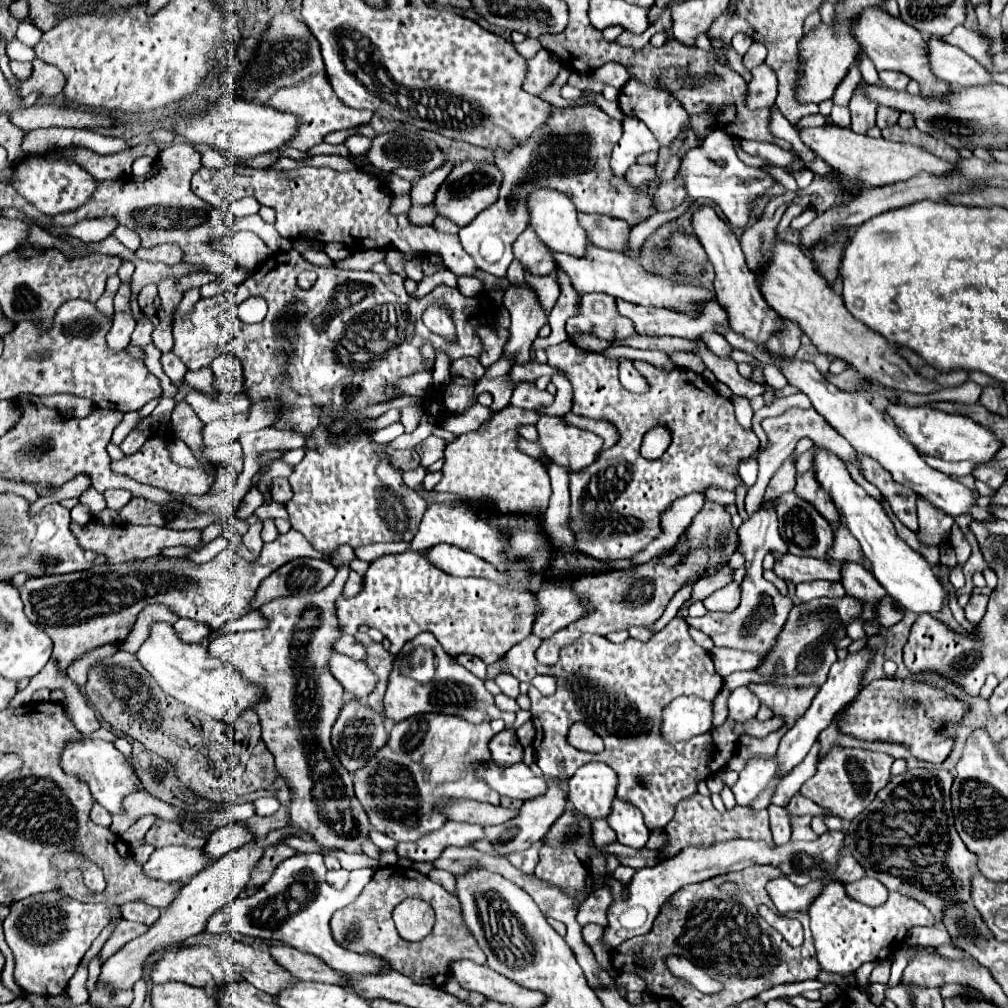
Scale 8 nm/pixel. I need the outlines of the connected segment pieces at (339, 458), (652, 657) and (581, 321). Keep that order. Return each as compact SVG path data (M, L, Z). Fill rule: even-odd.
M286 251L286 253L274 253L264 265L260 265L242 285L212 297L212 299L200 299L194 305L194 311L174 323L174 347L172 351L184 361L186 367L208 367L214 357L220 357L222 353L236 353L244 367L244 389L252 403L258 401L278 401L280 409L276 413L274 427L276 429L290 429L300 433L310 433L306 455L304 459L294 467L290 479L290 485L296 493L290 507L296 507L298 511L288 511L289 522L292 529L300 531L308 543L324 553L334 555L338 547L350 545L350 547L362 547L378 541L412 541L420 519L428 507L428 503L412 491L404 479L402 471L390 463L388 453L384 451L386 443L372 441L374 429L368 429L364 423L374 421L362 415L368 407L378 403L388 403L402 393L398 391L396 383L402 377L410 377L418 371L432 371L428 367L428 361L422 357L424 341L432 343L434 351L444 351L452 361L464 357L466 353L472 357L480 357L484 351L482 339L476 333L474 317L470 313L468 297L464 297L458 289L452 289L448 285L438 285L428 295L416 299L404 289L404 277L398 273L392 275L380 275L374 271L350 271L350 269L324 269L318 265L308 263L300 253ZM302 271L316 271L318 281L310 289L300 289L296 283L296 277ZM258 295L268 301L268 315L262 323L248 325L238 319L238 305L240 301ZM444 301L450 307L458 341L454 347L450 347L442 337L428 331L428 327L422 323L422 311L434 303ZM344 419L350 423L348 429L340 433L332 433L330 427L334 421Z
M672 619L646 643L626 639L622 645L616 645L602 635L586 633L576 645L566 647L560 653L560 661L550 667L538 663L534 657L540 641L540 637L530 635L508 651L500 663L488 667L488 679L494 679L502 669L520 681L532 681L536 675L558 677L558 689L550 697L540 695L538 689L528 689L532 723L536 727L532 745L538 767L544 771L544 777L558 775L570 779L572 771L586 761L604 761L618 775L618 797L640 807L648 829L664 827L674 817L678 801L696 793L696 779L714 775L728 763L742 733L764 737L782 725L778 717L764 723L752 719L744 725L732 725L732 721L726 721L720 729L690 741L666 743L656 737L660 729L660 713L672 699L680 695L698 695L712 701L718 695L718 689L722 689L722 677L714 671L710 653L692 641L688 625L682 619ZM574 721L586 721L600 737L604 737L606 749L602 753L588 753L570 747L566 733ZM716 749L720 751L720 759L712 759Z
M587 293L578 315L570 317L565 325L570 334L590 333L600 339L626 339L636 333L632 321L618 313L615 298L604 293Z

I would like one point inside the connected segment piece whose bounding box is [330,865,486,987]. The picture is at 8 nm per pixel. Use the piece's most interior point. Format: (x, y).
(365, 926)

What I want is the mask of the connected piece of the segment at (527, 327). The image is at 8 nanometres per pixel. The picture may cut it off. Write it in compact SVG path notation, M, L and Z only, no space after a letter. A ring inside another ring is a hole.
M510 285L504 293L502 305L510 311L510 337L504 345L502 357L512 357L516 365L524 365L530 359L530 345L538 337L540 327L546 323L546 315L538 297L526 285Z

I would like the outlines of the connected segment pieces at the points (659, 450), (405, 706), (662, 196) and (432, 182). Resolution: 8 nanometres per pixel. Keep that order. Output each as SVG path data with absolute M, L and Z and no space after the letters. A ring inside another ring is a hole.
M658 427L658 429L652 429L644 435L640 453L646 459L656 460L662 457L662 453L668 449L668 445L670 445L668 431Z
M430 645L430 649L436 649L436 659L438 659L436 681L432 681L432 685L416 685L416 681L408 681L406 677L392 677L392 673L390 673L388 689L384 695L386 717L390 717L392 721L404 721L406 717L412 717L418 713L436 711L436 713L446 713L446 715L460 715L472 723L480 723L484 719L504 719L506 727L512 729L516 715L514 713L500 713L494 707L494 699L486 691L482 679L472 677L472 673L468 673L468 669L464 669L440 645Z
M674 179L674 181L662 183L656 191L652 191L652 199L656 201L654 205L656 205L658 213L672 211L686 199L686 191L684 191L680 179Z
M444 163L440 169L432 171L430 175L422 177L422 179L414 179L414 187L412 187L412 205L414 207L426 207L432 203L432 197L436 193L436 189L440 187L440 181L444 181L444 177L450 173L452 165L450 163Z

